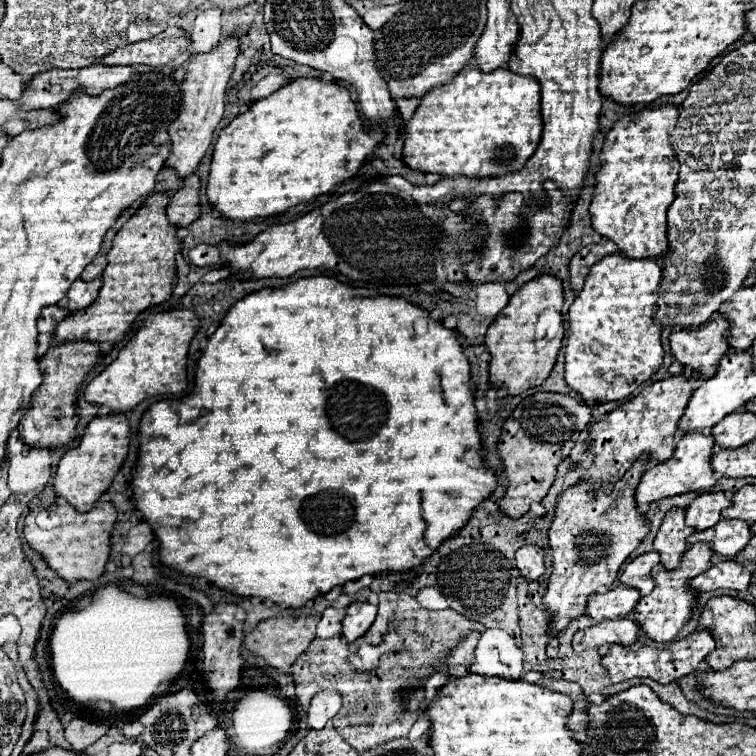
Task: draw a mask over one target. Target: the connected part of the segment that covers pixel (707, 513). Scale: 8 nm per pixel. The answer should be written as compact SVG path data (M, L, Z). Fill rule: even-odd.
M702 493L686 507L686 523L696 531L710 529L720 521L720 511L730 505L728 493Z

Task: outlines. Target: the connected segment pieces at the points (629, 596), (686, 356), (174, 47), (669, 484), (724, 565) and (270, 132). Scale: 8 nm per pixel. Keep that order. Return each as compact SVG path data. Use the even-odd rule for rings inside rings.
M618 585L616 589L610 589L606 593L590 595L586 603L586 615L592 617L594 621L622 619L636 607L638 599L640 599L640 593L636 589Z
M714 313L704 325L672 331L670 347L674 357L684 365L708 379L724 353L728 353L728 319Z
M168 27L160 35L138 41L132 45L118 47L110 55L102 57L102 65L148 65L148 67L176 67L184 65L192 53L190 53L190 37L180 27Z
M692 431L692 433L684 435L678 441L678 447L676 447L672 459L668 459L664 463L656 463L656 467L650 467L642 475L642 481L636 489L638 505L648 505L648 503L664 499L664 497L672 497L672 495L680 495L680 493L688 493L688 491L710 489L712 485L716 485L714 469L710 465L712 447L714 447L712 435L704 435L700 431Z
M720 561L712 565L706 573L694 577L690 587L696 591L716 591L716 589L736 589L744 591L752 579L752 563Z
M294 79L270 97L252 103L246 113L240 113L220 131L214 145L206 197L214 209L228 219L250 221L256 217L284 213L298 203L330 193L334 185L354 177L362 163L372 155L374 147L384 141L384 137L386 133L382 127L370 126L360 117L346 87L338 83L324 83L320 79Z

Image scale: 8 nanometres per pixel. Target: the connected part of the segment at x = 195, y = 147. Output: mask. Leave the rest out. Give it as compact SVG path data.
M226 37L218 43L212 51L194 55L186 67L186 77L182 83L182 105L176 121L168 127L168 135L172 141L172 153L166 159L166 165L176 169L180 177L188 177L198 167L200 159L204 157L208 145L212 143L212 131L222 119L224 113L224 95L230 75L234 71L234 61L240 53L238 37Z

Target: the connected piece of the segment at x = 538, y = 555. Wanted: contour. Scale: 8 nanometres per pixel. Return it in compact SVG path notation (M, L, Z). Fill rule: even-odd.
M524 545L522 549L518 549L516 551L516 567L518 567L520 575L526 581L538 581L546 571L544 557L546 555L538 545Z

